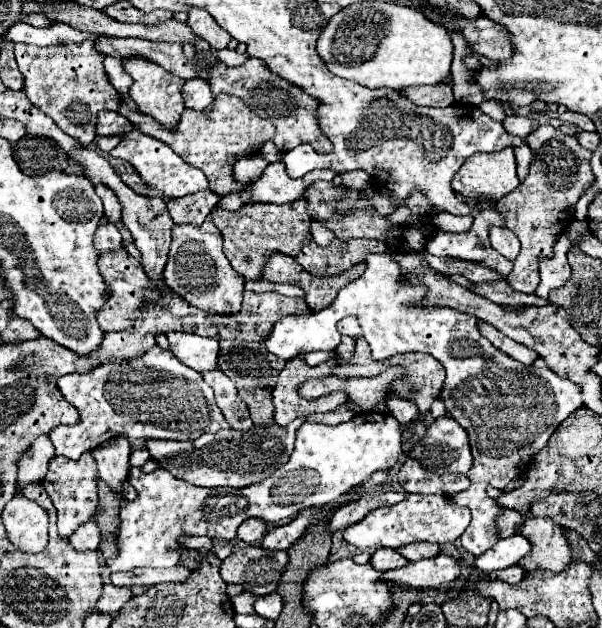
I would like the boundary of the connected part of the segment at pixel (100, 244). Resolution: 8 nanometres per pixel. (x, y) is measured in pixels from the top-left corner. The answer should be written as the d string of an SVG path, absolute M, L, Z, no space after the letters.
M114 223L98 225L98 231L94 233L94 247L96 247L98 253L122 247L122 237L120 237L120 233L118 233Z

